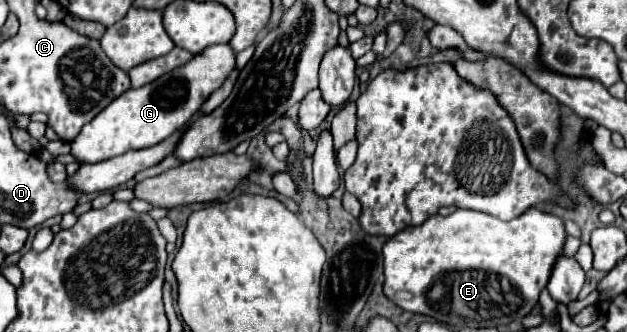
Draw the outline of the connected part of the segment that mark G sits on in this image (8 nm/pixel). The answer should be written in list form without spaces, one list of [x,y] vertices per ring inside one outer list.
[[[228,44],[208,46],[202,54],[196,54],[188,66],[172,70],[142,88],[130,88],[110,102],[110,106],[90,120],[70,142],[70,154],[78,162],[102,162],[130,150],[142,150],[164,142],[190,122],[190,118],[198,112],[198,106],[202,106],[202,102],[226,82],[234,68],[236,54]]]

